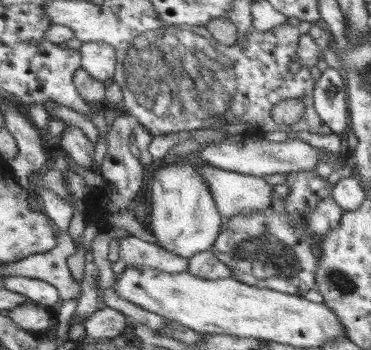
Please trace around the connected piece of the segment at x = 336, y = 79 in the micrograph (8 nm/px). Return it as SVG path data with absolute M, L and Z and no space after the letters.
M331 67L324 70L317 84L314 84L314 109L337 135L344 132L349 122L346 89L344 74Z

